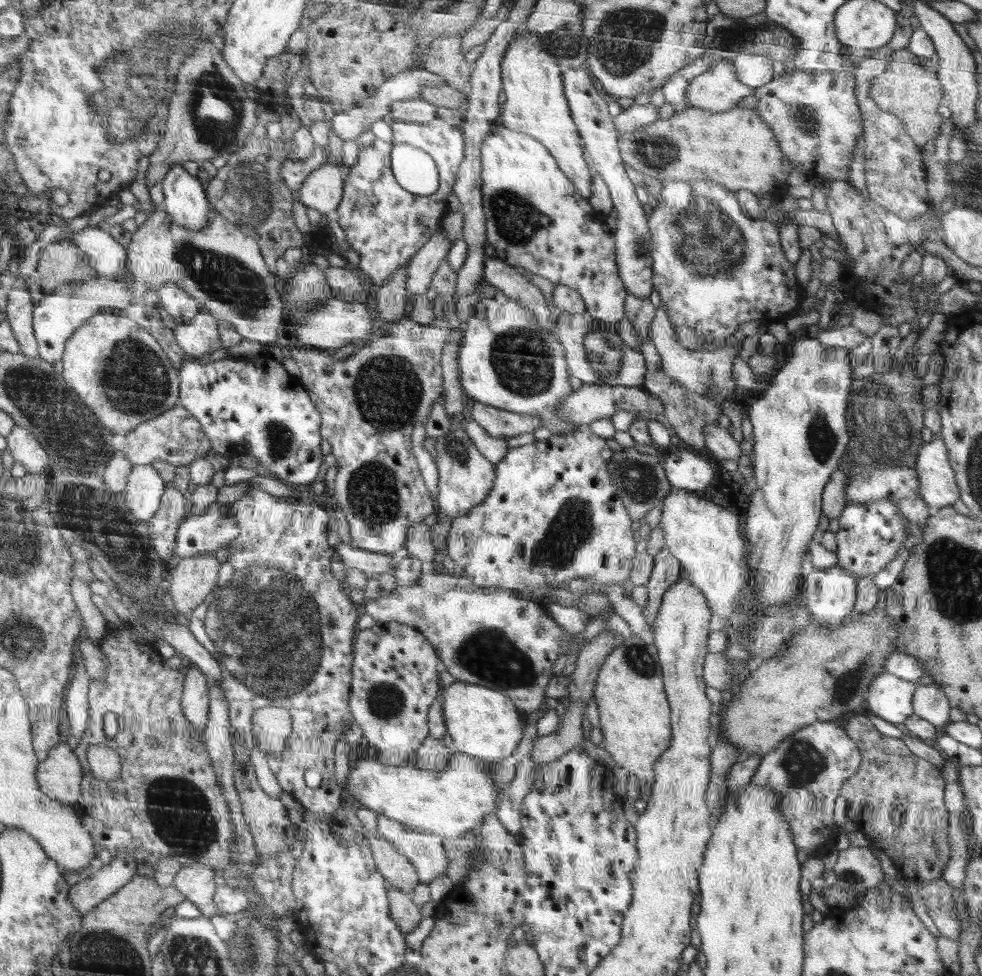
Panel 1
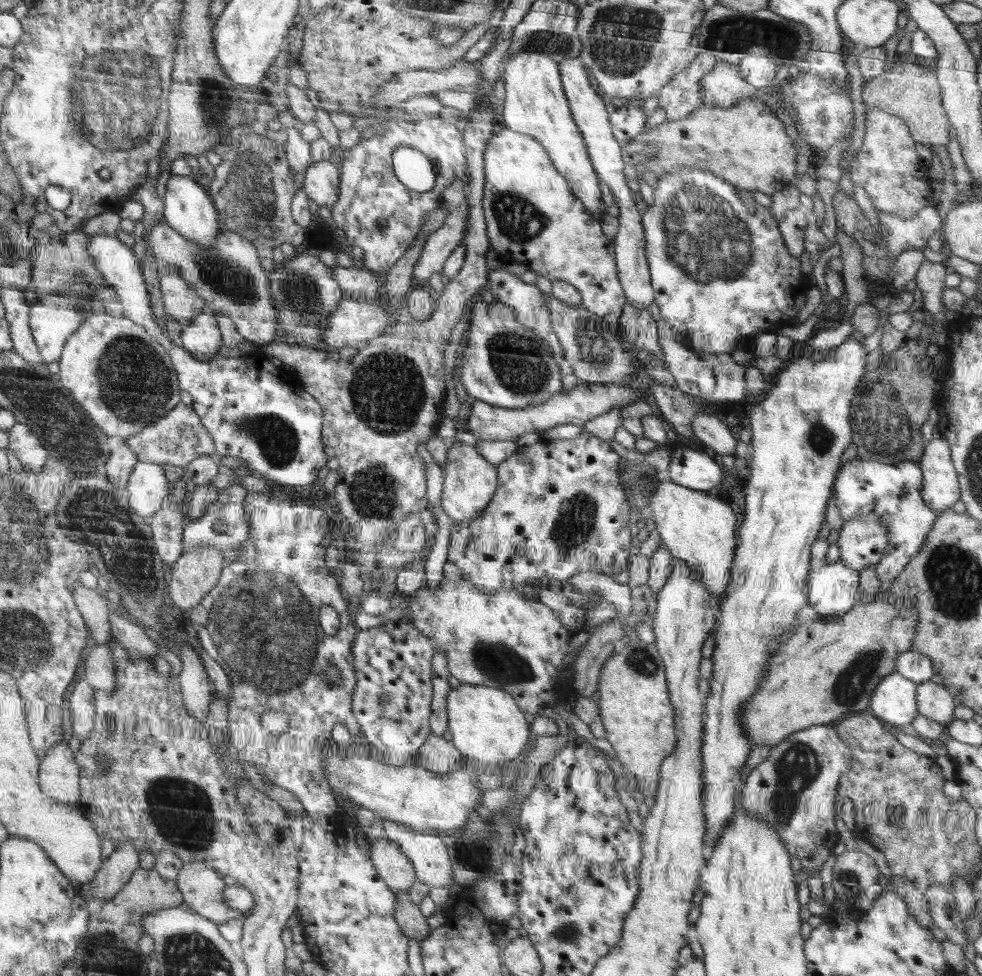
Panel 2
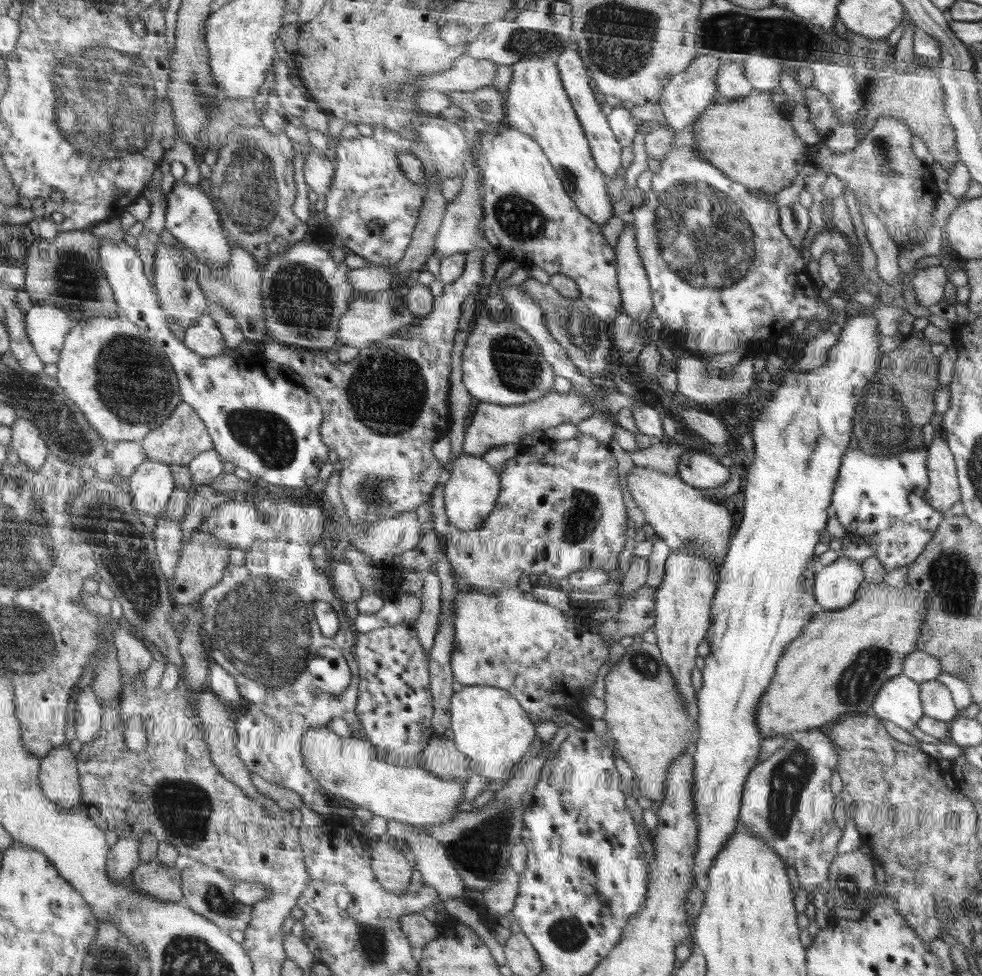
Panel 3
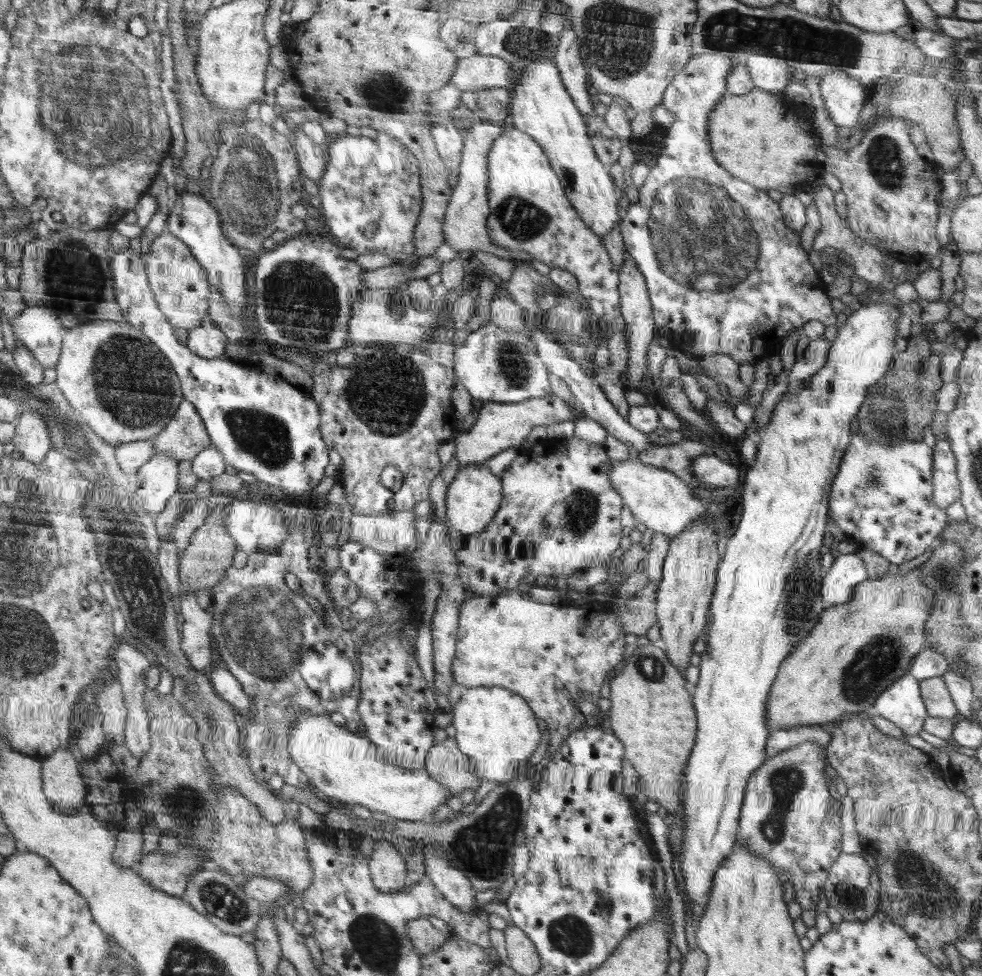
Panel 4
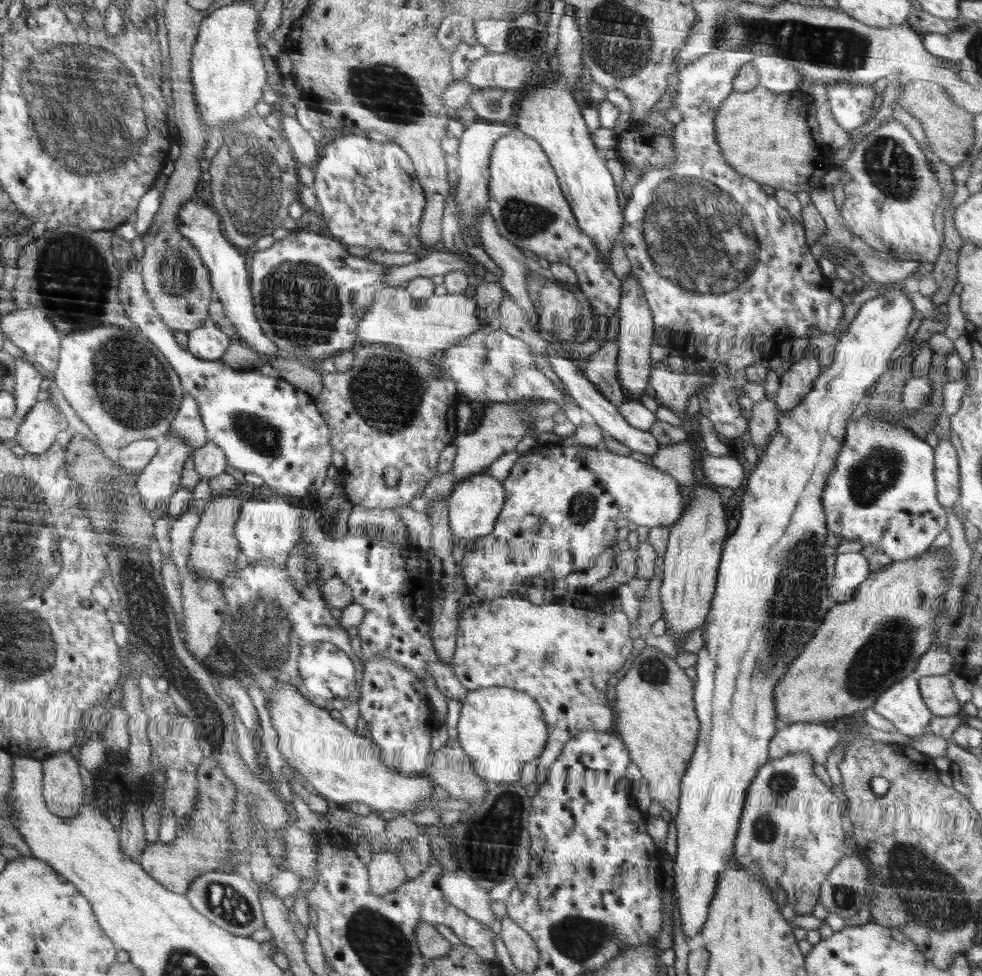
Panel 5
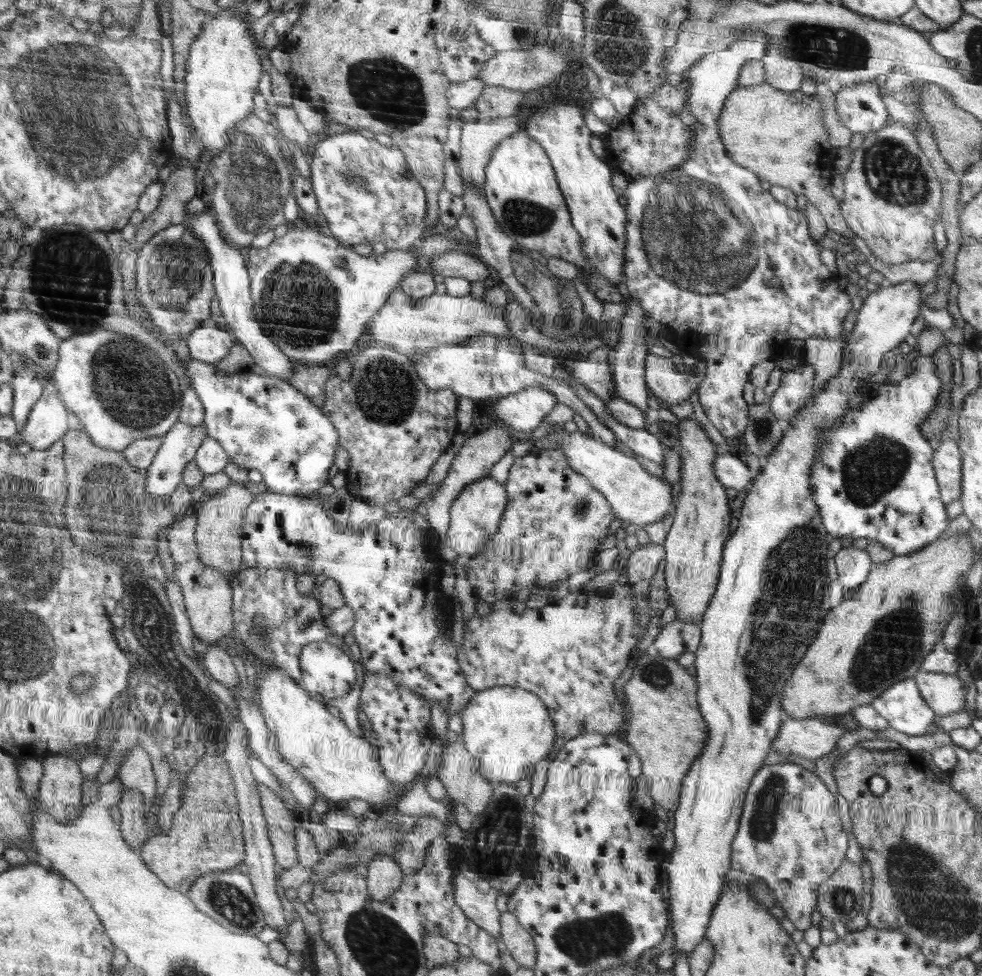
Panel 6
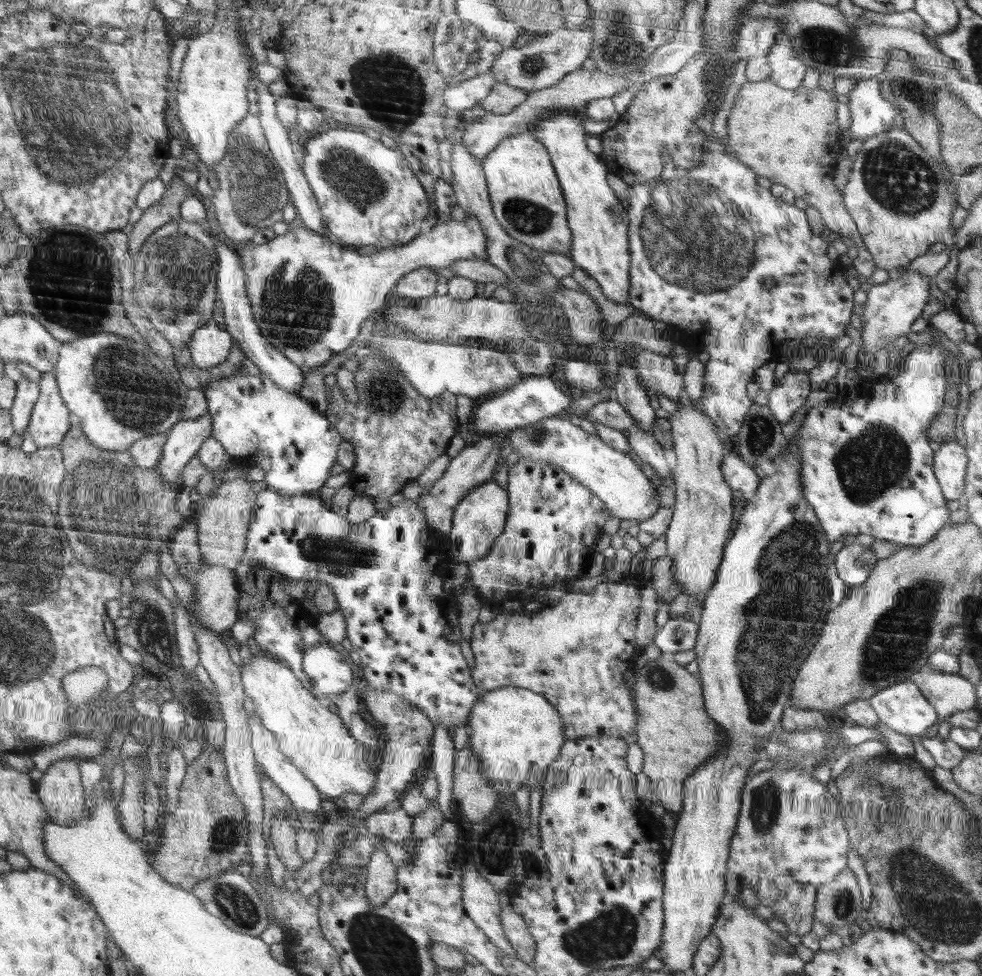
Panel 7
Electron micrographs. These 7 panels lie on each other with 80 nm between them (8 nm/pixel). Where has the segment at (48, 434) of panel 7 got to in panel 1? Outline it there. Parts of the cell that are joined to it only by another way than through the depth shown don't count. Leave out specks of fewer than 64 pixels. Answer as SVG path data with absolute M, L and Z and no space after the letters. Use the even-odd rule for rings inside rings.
M15 425L10 434L7 436L8 452L14 460L18 460L27 473L40 474L50 465L49 456L45 448L25 429Z

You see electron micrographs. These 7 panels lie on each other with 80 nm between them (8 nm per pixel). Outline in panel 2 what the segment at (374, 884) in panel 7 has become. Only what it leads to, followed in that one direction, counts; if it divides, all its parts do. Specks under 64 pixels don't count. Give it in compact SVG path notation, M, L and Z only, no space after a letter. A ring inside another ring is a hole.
M385 837L371 841L371 858L374 868L395 894L409 890L417 876L414 876L412 863L398 848L399 844Z

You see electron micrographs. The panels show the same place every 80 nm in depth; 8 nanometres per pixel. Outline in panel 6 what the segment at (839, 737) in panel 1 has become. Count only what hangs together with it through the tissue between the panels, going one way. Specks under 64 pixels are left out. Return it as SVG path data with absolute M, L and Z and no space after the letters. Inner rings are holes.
M793 764L764 765L754 775L741 814L741 830L733 842L733 869L762 878L778 900L776 906L783 908L784 918L791 920L794 928L805 931L811 927L812 912L817 907L819 884L828 880L846 859L848 833L842 828L838 815L837 797L815 773Z

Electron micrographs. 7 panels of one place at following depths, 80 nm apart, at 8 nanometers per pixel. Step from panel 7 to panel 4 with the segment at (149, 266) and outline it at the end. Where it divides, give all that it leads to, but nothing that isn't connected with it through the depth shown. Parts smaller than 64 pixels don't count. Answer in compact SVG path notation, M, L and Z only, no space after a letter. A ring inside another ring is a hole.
M173 233L161 234L144 256L144 262L148 286L169 323L187 330L200 327L208 314L210 286L206 278L209 276L206 276L205 268L201 267L189 245Z

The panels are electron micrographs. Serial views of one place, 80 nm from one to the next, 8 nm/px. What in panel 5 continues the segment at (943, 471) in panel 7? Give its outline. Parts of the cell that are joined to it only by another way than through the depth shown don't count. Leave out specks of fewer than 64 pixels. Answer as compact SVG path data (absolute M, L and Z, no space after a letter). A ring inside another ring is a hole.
M948 439L940 440L933 451L938 504L952 508L961 492L958 453Z

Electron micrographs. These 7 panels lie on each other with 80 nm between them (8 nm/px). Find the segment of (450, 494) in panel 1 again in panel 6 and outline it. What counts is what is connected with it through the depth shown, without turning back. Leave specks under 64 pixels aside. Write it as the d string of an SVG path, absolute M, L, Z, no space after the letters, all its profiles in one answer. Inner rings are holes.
M488 479L478 480L465 488L458 500L453 504L449 531L442 536L441 556L446 562L454 560L467 560L474 555L480 555L484 544L493 534L498 532L508 498L502 484Z

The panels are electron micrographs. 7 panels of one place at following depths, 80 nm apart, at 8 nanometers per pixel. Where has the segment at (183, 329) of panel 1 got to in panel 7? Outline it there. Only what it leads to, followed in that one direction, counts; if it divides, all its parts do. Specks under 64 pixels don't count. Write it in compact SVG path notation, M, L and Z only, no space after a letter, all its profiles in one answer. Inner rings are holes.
M209 320L208 324L193 333L194 340L190 339L187 348L196 367L212 368L228 358L234 342L228 331L217 325L215 320Z

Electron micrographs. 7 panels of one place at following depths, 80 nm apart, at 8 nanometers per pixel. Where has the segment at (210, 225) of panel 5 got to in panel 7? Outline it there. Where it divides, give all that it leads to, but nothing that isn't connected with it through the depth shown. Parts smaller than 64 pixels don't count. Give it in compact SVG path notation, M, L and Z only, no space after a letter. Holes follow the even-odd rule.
M222 243L217 244L217 273L218 273L218 300L223 306L223 315L225 316L226 330L233 333L234 340L237 340L238 346L242 352L249 358L264 378L274 381L279 387L288 389L290 392L298 393L301 396L301 386L305 377L306 370L288 360L273 344L270 344L266 337L262 336L261 328L254 320L251 302L248 302L248 293L246 292L246 272L243 271L243 264L240 264L240 258Z

